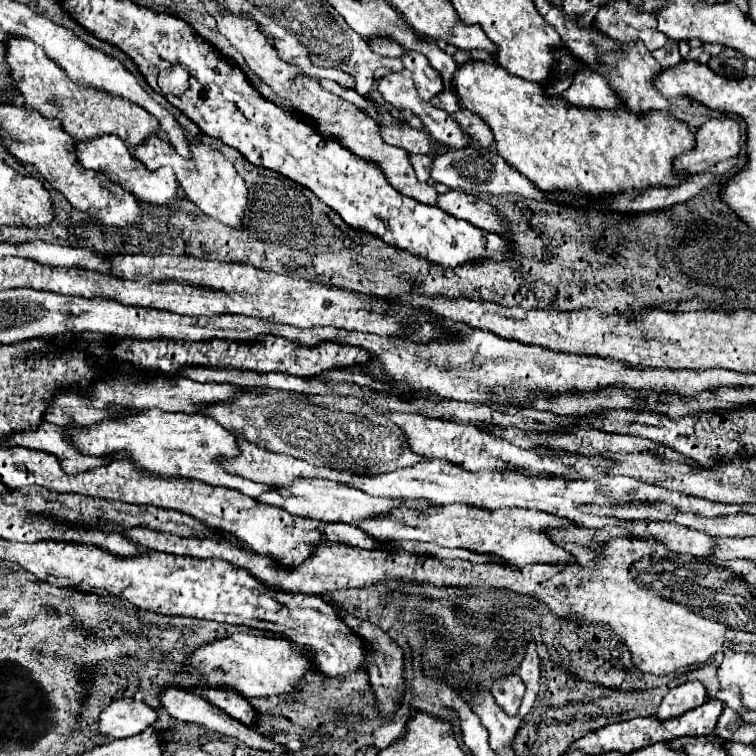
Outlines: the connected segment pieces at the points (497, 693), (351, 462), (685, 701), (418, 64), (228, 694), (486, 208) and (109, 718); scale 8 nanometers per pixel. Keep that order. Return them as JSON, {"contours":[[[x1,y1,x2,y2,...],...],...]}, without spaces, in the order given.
{"contours":[[[512,673,510,677,496,679,494,685,490,685,490,691,492,691,496,703,504,709,504,713,512,717,512,715,518,713,522,695,526,691,526,685,524,685,524,681,518,675]],[[246,387,246,389,240,389,240,395,236,395,236,399,232,401,232,403,228,403,228,407,224,407,224,403,220,405,220,407,200,407,200,411,198,413,202,413,202,415,206,415,206,417,212,417,214,421,218,421,218,423,222,423,226,429,232,429,232,431,238,431,238,433,242,433,248,441,252,441,252,443,256,443,258,447,262,447,262,449,268,449,268,451,274,451,274,453,286,453,286,455,292,455,292,457,296,457,296,459,304,459,304,461,308,461,308,463,312,463,312,465,316,465,316,467,330,467,330,469,340,469,340,471,350,471,350,473,356,473,356,475,374,475,374,473,386,473,386,471,394,471,394,469,402,469,402,467,412,467,414,463,418,463,420,459,424,459,424,457,420,457,420,455,416,455,410,447,408,447,408,441,406,441,406,435,402,433,402,429,400,427,396,427,390,419,386,419,384,415,378,415,378,411,368,403,368,401,364,401,364,399,358,399,358,397,344,397,344,395,310,395,310,393,296,393,296,391,280,391,280,389,268,389,268,387]],[[686,681,676,689,670,689,658,707,658,719,672,719,688,709,700,707,706,701,706,689,702,681]],[[410,51,408,55,402,57,402,63,406,69,412,71,414,85,418,89,420,99,430,101,434,95,438,95,444,89,440,73,436,69,432,69,432,65,428,63,428,59,424,55]],[[198,687,198,689,194,689,194,693,208,699,210,703,214,703,216,707,220,707,222,711,226,711,230,717,238,719,244,725,252,725,254,719,256,719,256,711,250,707,250,703,244,697,240,697,238,693,234,693,234,691]],[[446,191,438,195,438,205,442,211,448,211,448,215,454,215,456,219,464,219,484,231,490,233,504,233,504,225,496,209,482,199,464,193,464,191]],[[124,697,104,707,100,717,96,719,96,731,98,735,104,735,104,737,124,739,124,737,142,733,156,719,158,719,156,711,148,707,144,701]]]}

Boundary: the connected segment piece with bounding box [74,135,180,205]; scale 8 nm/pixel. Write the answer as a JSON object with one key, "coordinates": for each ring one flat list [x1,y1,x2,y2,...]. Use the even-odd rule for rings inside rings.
{"coordinates":[[102,135,100,139,88,139,88,143,74,141,74,151,76,151,76,159,82,167,104,173,106,177,110,177,114,183,118,183,126,191,132,191,132,195,138,201,162,205,162,203,174,203,180,199,180,195,176,193,178,181,174,177,174,171,170,167,162,167,158,171,148,171,138,159,134,159,130,155,128,145,116,135]]}

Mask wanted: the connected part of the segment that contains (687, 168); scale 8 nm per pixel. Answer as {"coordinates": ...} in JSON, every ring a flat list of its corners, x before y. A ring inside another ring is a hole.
{"coordinates":[[730,117,708,119,694,137,694,149,676,157,676,173,704,173,710,165,736,157,740,151,740,125]]}

